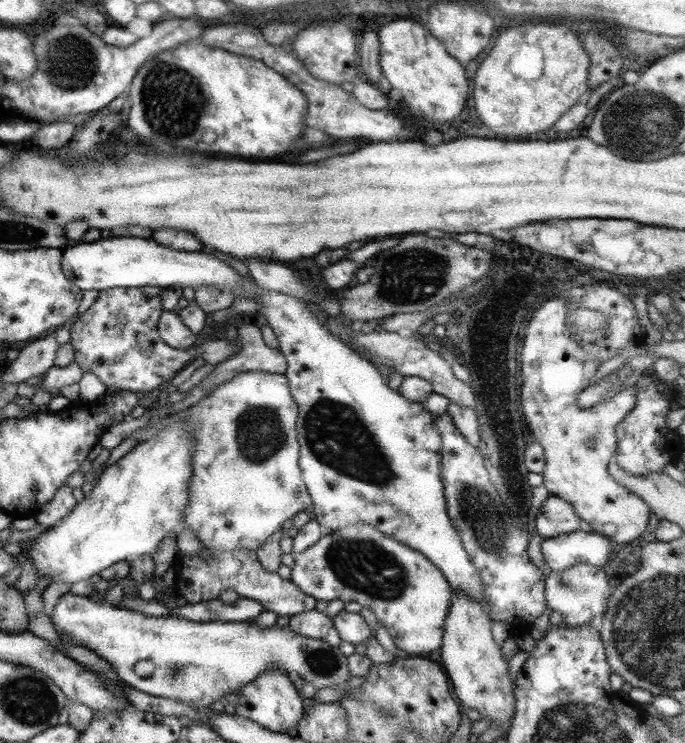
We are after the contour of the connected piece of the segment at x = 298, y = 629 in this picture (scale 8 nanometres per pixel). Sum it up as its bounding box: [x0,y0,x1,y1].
[287,609,342,646]

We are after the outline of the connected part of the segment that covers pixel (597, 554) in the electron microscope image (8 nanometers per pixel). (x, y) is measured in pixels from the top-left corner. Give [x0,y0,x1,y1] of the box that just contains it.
[541,530,615,572]

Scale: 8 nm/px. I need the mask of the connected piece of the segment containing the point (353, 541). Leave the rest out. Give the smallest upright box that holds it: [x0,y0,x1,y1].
[290,523,452,657]

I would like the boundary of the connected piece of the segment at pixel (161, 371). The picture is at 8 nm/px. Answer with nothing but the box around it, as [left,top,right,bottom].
[70,287,242,395]

